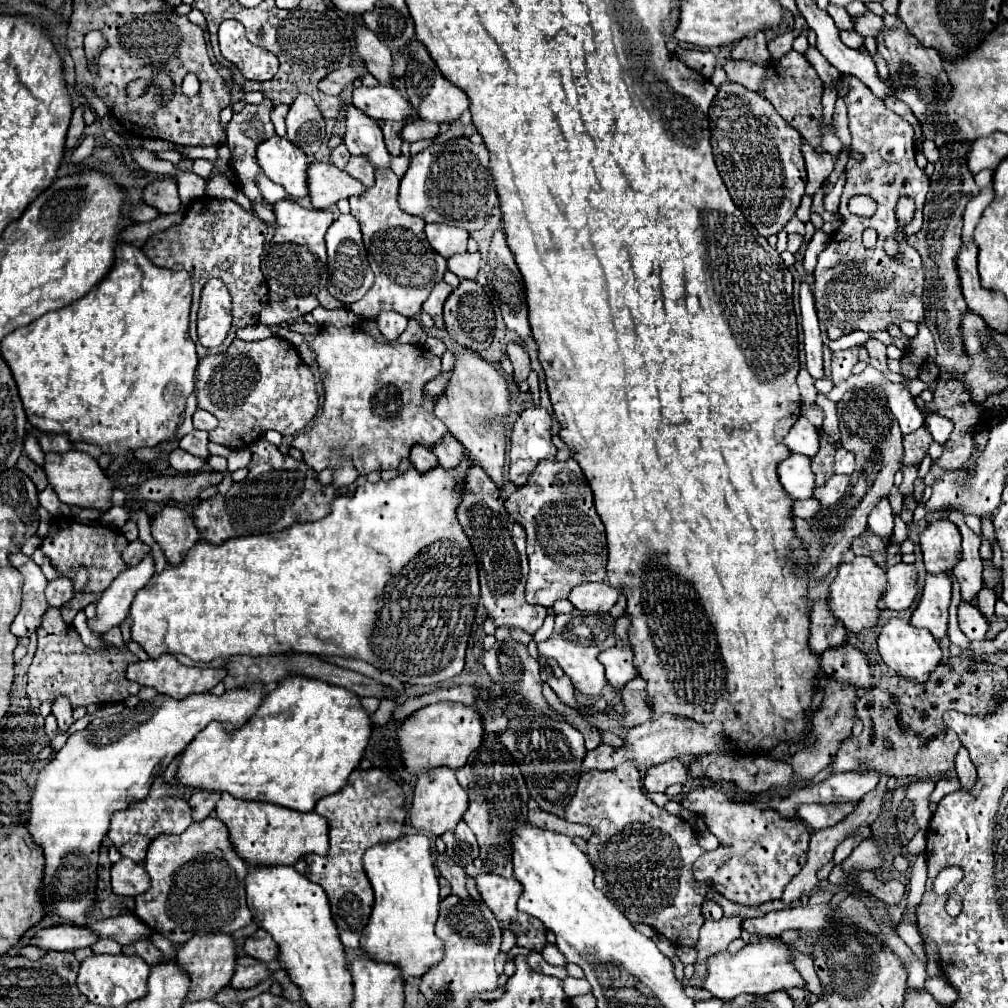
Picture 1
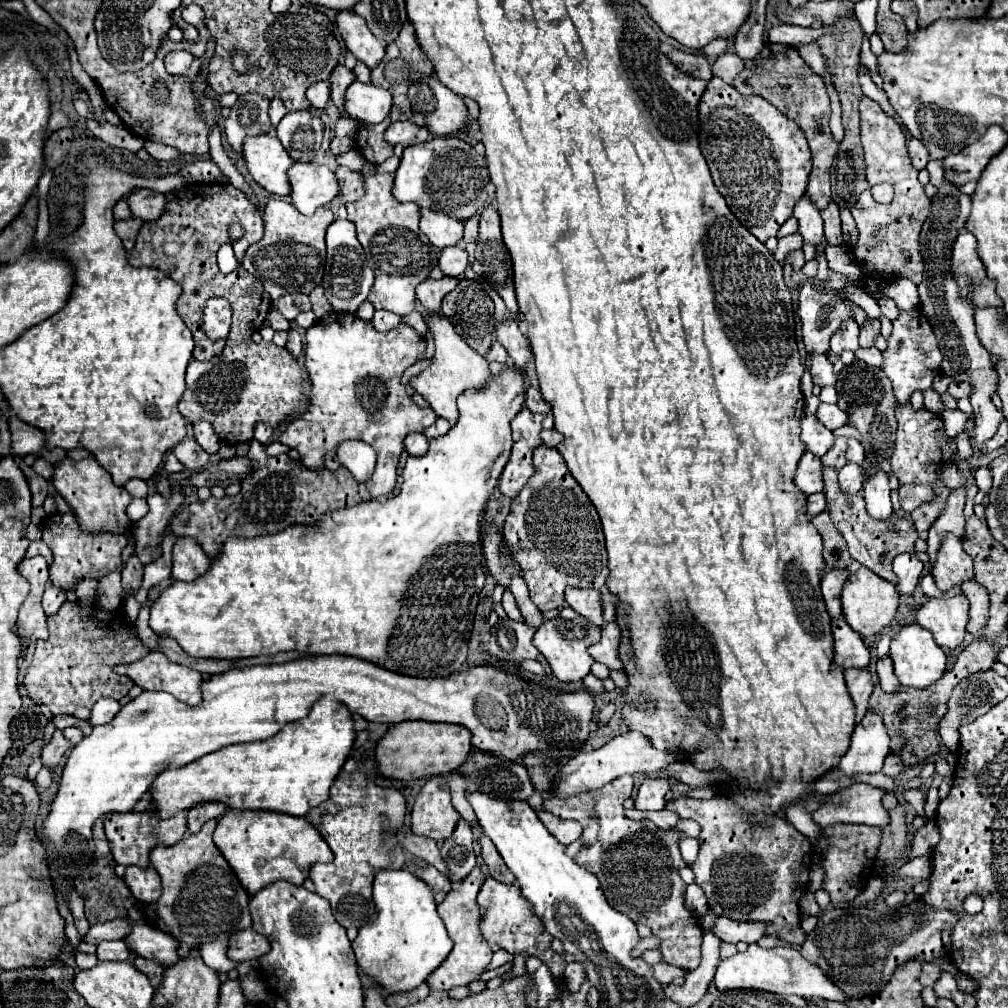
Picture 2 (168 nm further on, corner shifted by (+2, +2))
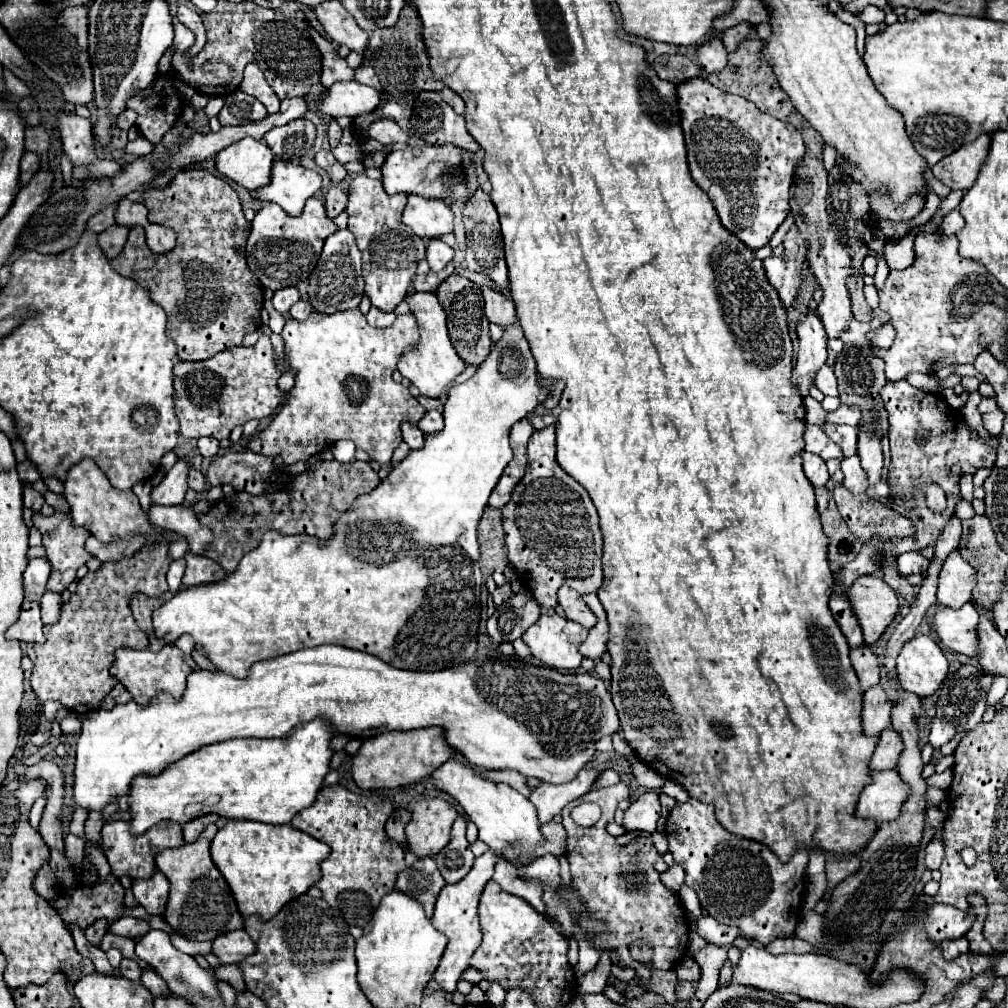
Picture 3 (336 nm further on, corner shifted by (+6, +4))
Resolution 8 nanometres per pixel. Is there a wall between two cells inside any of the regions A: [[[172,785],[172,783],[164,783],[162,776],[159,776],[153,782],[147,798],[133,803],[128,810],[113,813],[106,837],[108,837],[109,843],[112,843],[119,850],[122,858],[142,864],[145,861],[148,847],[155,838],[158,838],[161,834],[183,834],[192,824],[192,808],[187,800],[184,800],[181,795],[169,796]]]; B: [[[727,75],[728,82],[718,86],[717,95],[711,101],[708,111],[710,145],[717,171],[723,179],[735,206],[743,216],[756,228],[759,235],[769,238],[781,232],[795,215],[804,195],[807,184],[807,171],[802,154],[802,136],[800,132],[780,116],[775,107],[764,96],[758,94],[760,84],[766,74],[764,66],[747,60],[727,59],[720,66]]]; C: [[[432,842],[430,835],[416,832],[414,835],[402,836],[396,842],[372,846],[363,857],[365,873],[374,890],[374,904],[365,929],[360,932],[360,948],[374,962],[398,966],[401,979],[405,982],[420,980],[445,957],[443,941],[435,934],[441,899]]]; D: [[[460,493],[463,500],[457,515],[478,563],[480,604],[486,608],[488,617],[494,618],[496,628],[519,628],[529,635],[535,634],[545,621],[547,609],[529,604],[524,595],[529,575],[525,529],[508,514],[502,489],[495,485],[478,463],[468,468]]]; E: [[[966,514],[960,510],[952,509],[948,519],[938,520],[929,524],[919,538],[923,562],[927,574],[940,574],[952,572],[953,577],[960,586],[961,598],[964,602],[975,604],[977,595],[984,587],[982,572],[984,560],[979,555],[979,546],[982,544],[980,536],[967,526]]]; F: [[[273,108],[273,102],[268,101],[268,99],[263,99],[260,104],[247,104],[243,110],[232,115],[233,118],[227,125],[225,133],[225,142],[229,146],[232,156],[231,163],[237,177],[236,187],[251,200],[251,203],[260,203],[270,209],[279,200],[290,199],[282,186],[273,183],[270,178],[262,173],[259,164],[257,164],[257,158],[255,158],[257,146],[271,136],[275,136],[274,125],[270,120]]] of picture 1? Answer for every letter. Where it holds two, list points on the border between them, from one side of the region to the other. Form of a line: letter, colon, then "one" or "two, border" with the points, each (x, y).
A: one
B: two, border (728, 81), (733, 81), (749, 90), (757, 92)
C: one
D: one
E: two, border (947, 519), (958, 529), (961, 536), (961, 558), (952, 571)
F: two, border (261, 173), (255, 177), (254, 182), (258, 187), (259, 193), (272, 205)

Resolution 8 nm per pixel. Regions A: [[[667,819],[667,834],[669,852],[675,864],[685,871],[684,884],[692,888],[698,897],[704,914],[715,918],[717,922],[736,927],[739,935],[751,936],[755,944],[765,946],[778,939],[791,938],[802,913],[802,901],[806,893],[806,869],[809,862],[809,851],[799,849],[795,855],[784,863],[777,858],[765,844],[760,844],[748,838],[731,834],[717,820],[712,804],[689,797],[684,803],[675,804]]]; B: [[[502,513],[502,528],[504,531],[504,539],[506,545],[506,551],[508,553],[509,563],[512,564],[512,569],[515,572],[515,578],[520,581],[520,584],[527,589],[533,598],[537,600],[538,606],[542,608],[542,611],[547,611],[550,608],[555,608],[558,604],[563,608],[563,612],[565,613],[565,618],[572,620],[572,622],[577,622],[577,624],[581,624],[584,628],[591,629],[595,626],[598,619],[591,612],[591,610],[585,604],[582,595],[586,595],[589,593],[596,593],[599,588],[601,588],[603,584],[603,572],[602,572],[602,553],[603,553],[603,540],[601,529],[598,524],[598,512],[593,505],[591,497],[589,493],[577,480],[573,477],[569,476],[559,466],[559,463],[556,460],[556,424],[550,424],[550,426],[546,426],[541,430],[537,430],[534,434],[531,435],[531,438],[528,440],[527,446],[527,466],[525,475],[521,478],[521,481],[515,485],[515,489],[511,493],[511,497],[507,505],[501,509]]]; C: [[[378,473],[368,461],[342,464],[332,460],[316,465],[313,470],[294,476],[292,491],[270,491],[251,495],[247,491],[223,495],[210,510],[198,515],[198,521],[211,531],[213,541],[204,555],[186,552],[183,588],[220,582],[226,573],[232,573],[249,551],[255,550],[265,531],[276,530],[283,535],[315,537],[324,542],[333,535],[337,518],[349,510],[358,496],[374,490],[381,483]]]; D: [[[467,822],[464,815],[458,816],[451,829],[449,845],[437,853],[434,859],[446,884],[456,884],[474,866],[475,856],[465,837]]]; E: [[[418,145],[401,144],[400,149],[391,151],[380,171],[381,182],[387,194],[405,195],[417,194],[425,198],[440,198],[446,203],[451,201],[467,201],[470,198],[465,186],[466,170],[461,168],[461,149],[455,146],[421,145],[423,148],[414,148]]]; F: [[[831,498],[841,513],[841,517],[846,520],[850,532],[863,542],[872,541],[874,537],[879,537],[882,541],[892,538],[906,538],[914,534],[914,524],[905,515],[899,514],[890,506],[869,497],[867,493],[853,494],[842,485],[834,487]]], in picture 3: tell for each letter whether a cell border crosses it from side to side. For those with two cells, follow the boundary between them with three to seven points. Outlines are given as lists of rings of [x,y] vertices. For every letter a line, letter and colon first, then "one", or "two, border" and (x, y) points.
A: one
B: two, border (582, 594), (576, 589), (564, 585), (557, 592), (558, 603)
C: two, border (204, 555), (216, 561), (226, 572)
D: one
E: one
F: one

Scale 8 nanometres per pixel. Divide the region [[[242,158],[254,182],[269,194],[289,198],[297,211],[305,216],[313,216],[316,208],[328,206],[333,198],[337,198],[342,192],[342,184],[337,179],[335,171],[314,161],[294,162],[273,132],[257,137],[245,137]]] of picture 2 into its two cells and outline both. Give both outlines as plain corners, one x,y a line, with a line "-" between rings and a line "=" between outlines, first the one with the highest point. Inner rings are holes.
273,132
245,137
242,158
254,182
269,194
289,198
288,171
294,161
=
314,161
294,162
288,171
288,178
289,200
305,216
313,216
316,208
328,206
342,192
342,184
335,171

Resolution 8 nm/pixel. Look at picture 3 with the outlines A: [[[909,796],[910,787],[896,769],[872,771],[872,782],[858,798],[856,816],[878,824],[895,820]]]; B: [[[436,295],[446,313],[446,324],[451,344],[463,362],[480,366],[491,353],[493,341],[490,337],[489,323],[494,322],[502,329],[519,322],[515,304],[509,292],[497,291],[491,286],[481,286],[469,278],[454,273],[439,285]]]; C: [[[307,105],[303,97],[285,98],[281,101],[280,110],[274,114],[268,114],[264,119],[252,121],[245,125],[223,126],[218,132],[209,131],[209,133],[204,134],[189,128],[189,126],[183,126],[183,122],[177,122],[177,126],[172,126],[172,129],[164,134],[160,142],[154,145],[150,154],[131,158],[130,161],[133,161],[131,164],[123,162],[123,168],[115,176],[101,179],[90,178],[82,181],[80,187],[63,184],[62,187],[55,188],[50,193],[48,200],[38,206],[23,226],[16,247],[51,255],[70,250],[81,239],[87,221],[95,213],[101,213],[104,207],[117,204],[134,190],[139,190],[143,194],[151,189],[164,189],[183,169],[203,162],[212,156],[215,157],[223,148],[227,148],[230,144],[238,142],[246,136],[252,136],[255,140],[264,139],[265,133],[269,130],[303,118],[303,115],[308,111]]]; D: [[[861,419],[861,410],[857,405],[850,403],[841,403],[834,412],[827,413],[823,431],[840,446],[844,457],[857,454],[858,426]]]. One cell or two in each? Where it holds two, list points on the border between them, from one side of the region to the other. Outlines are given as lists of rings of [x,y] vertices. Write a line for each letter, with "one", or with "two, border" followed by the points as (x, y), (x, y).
A: one
B: two, border (480, 287), (483, 311), (490, 321)
C: one
D: two, border (826, 422), (848, 424), (857, 427)

